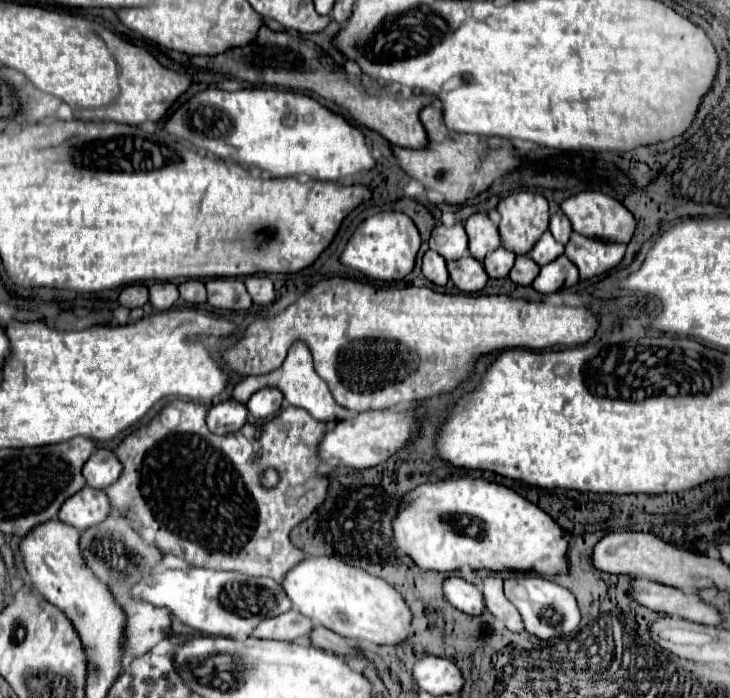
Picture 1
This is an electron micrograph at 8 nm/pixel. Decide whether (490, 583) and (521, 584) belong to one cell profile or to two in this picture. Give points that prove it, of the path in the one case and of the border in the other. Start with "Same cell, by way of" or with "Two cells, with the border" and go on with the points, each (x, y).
Two cells, with the border (503, 577), (504, 593), (506, 594), (506, 597), (517, 607), (517, 610), (520, 612), (521, 618), (524, 622), (525, 632)

